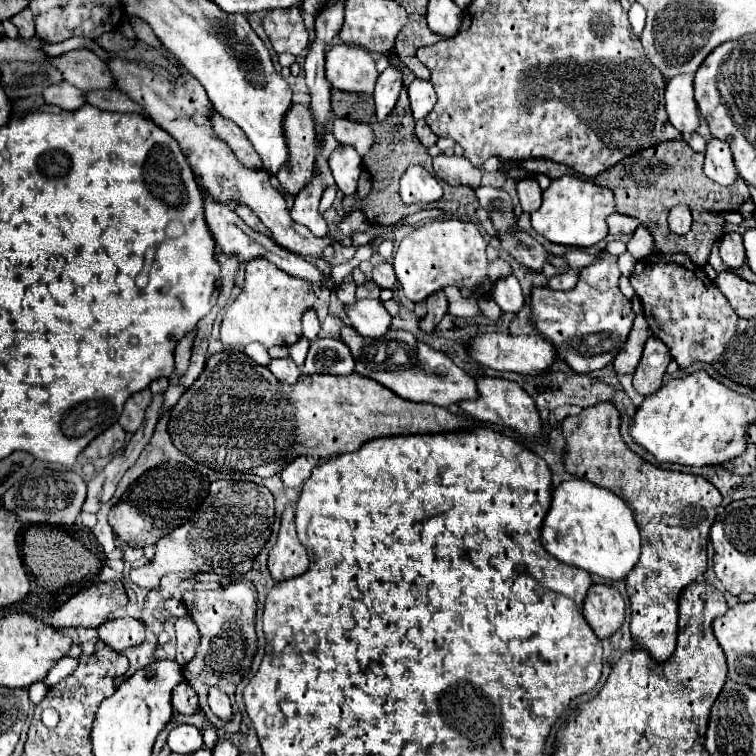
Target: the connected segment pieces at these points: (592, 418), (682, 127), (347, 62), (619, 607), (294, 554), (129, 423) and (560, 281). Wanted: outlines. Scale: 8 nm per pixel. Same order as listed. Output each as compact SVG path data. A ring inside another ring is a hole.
M598 403L592 407L582 409L576 417L566 417L562 421L562 435L568 443L568 463L564 465L566 471L574 477L586 477L598 487L612 489L620 499L630 503L634 513L638 515L636 523L640 527L642 549L640 563L628 573L626 577L626 591L630 597L630 633L634 643L648 651L648 655L658 663L664 663L672 657L676 647L676 635L678 635L678 597L684 587L694 583L700 575L706 573L706 545L710 539L710 529L716 519L716 503L722 503L720 491L706 481L700 475L686 475L676 471L660 469L644 459L640 459L636 453L632 453L622 437L620 437L620 413L612 403ZM690 507L690 517L684 517L684 511Z
M676 75L666 85L666 113L678 131L696 131L698 127L692 79L688 75Z
M334 45L326 51L326 79L334 89L372 93L378 79L374 57L352 45Z
M594 583L584 599L584 617L598 639L612 637L626 613L626 603L616 587L606 583Z
M286 505L276 545L268 555L268 569L274 581L282 581L306 573L308 565L310 565L308 553L304 545L298 541L294 529L294 505Z
M144 389L144 391L140 391L140 393L134 393L134 395L126 401L124 411L122 411L120 419L118 419L118 423L124 427L124 431L136 433L136 429L138 429L138 427L142 425L142 421L144 421L144 413L146 413L150 401L152 401L150 389Z
M568 269L566 273L556 275L548 281L552 291L572 291L576 287L576 283L578 283L578 271L576 269Z

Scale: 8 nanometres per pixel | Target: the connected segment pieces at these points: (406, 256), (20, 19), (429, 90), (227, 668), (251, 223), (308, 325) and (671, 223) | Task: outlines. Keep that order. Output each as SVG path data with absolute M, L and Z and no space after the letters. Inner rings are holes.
M458 218L435 220L410 231L400 241L392 265L404 295L414 303L424 301L446 287L472 289L480 291L482 297L490 297L494 283L512 275L512 267L508 261L488 261L486 245L482 233L470 221Z
M24 9L16 17L12 17L12 23L16 25L18 35L22 39L32 39L34 37L34 19L32 19L32 11L30 9Z
M412 79L410 85L408 85L408 97L410 97L410 109L412 109L412 115L414 119L424 119L434 103L436 103L436 93L434 93L434 87L430 81L424 81L424 79Z
M240 577L240 579L234 579L230 585L214 589L214 591L186 591L182 595L182 601L200 633L200 643L198 643L196 655L182 669L184 679L196 691L198 705L204 711L204 715L208 717L208 721L216 729L222 729L226 733L236 733L236 731L240 731L240 723L242 723L238 709L236 709L236 719L232 723L224 725L220 719L216 719L210 713L210 709L206 705L206 697L208 697L210 687L220 687L224 693L234 697L238 683L242 681L242 677L248 673L248 669L252 665L252 657L256 653L256 633L254 633L256 587L252 581Z
M238 205L236 209L234 209L234 213L250 227L250 229L254 229L254 231L258 231L258 233L262 233L262 235L268 235L270 237L270 233L268 233L268 229L264 229L264 225L262 225L262 221L256 217L256 213L252 213L252 209L248 209L246 205Z
M314 309L304 311L304 315L302 315L302 329L304 329L304 337L308 341L314 341L318 337L318 333L320 333L320 321L318 321Z
M684 203L676 205L668 215L668 227L676 235L688 233L690 231L690 223L692 223L692 215L690 215L690 209Z

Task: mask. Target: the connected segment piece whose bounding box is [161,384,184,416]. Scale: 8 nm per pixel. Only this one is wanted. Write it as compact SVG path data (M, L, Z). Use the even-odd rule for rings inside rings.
M169 385L168 389L164 393L163 413L166 414L179 400L183 394L183 388L179 385Z

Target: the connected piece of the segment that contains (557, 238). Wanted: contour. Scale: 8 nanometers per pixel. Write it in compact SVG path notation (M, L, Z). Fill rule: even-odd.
M562 175L550 181L550 187L542 193L542 207L532 213L532 227L538 235L552 243L570 247L592 247L608 235L606 217L614 213L614 197L610 189L586 183L574 175Z

